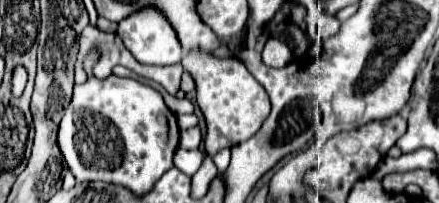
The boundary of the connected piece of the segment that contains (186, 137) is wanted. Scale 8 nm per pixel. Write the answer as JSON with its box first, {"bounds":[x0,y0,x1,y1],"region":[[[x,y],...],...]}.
{"bounds":[179,127,201,149],"region":[[[193,127],[179,133],[179,149],[197,149],[201,145],[201,129]]]}

